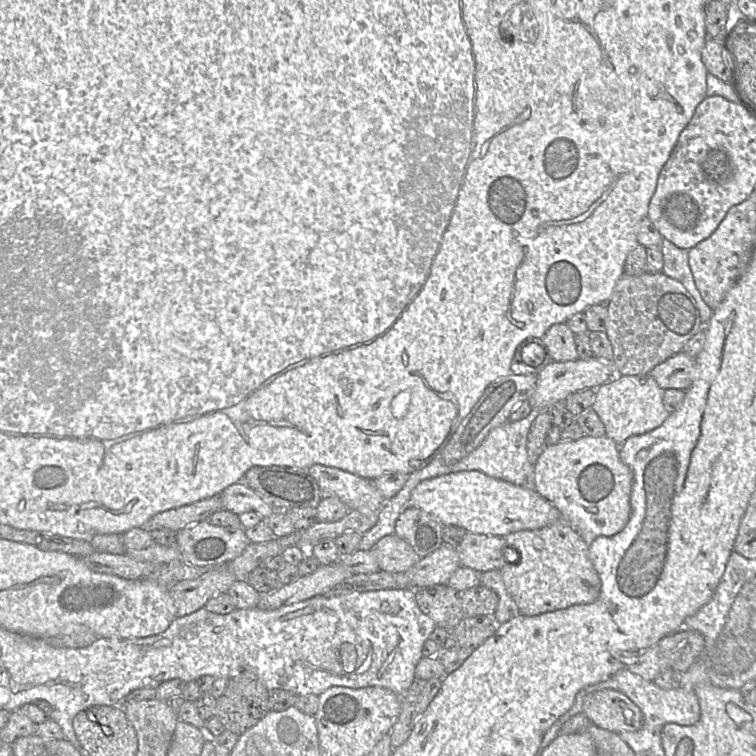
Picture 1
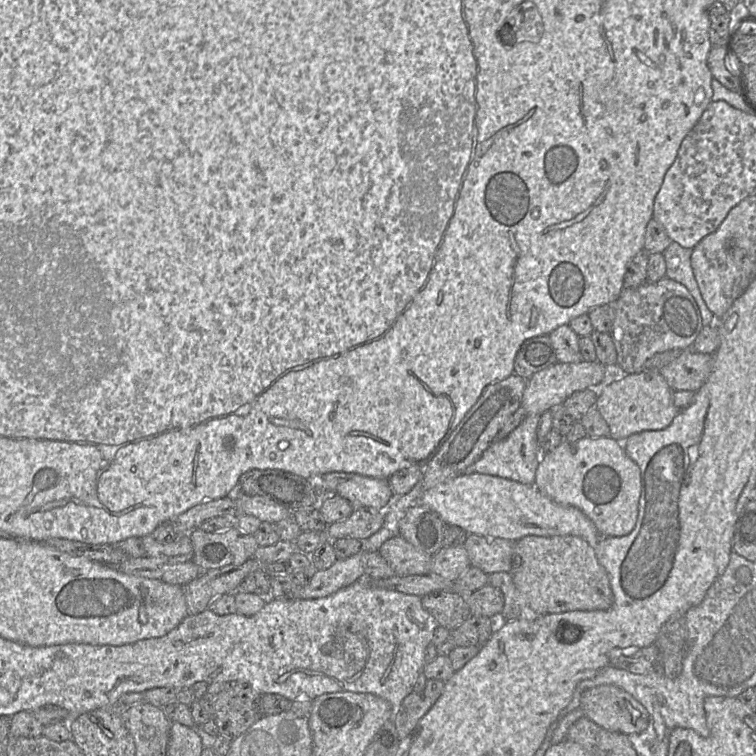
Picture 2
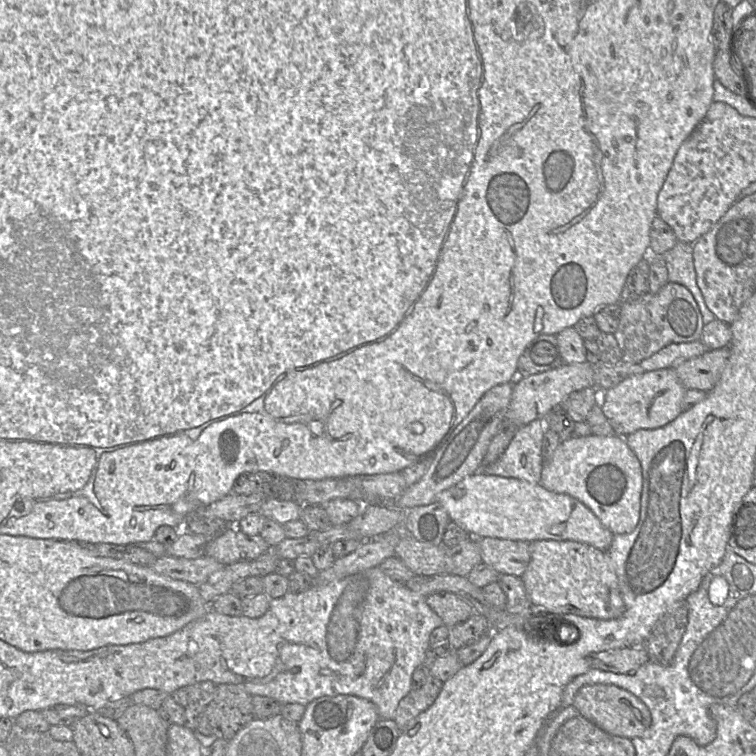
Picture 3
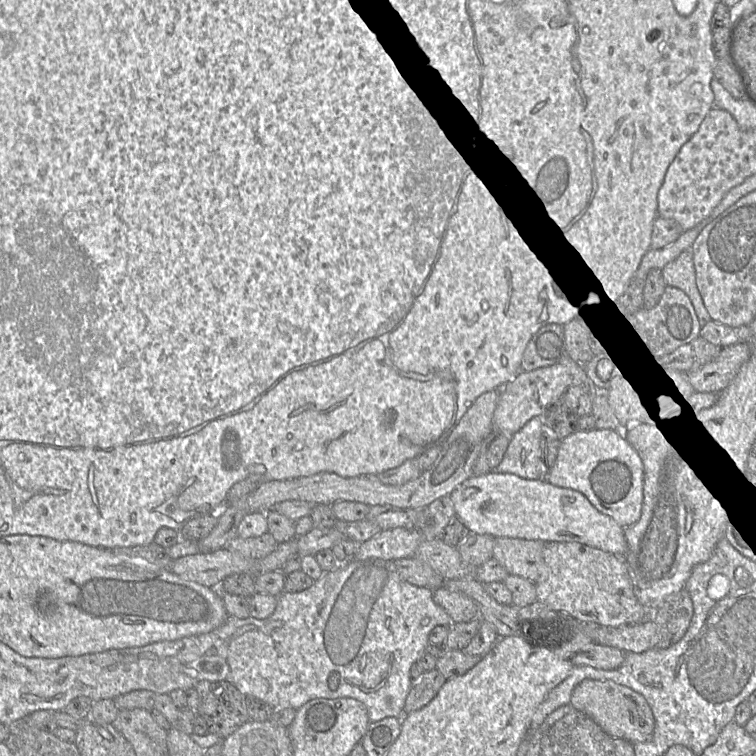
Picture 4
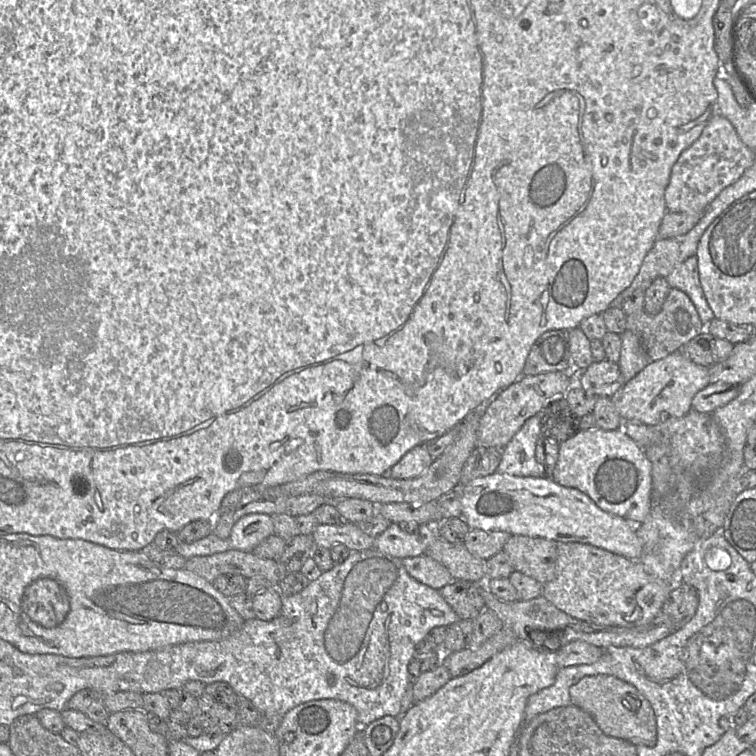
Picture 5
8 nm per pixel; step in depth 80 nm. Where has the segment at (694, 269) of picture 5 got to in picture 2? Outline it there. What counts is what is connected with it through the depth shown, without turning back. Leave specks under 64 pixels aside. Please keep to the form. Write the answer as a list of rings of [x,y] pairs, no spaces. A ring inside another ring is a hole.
[[[672,241],[662,253],[666,265],[665,276],[688,289],[698,305],[703,326],[714,325],[716,316],[706,306],[693,274],[691,252],[692,249],[684,248]]]

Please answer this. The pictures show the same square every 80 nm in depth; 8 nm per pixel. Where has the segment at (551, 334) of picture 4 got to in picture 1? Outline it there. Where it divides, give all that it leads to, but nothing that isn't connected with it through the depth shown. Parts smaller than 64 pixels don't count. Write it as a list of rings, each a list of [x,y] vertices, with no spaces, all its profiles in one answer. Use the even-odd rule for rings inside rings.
[[[528,338],[517,347],[511,363],[511,372],[515,375],[538,375],[552,361],[542,338]]]

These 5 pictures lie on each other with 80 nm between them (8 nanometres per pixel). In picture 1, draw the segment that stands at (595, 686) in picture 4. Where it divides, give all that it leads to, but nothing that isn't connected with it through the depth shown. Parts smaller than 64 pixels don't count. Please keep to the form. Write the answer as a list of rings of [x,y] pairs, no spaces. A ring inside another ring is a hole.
[[[614,689],[594,691],[584,697],[582,712],[591,723],[611,732],[635,732],[644,725],[640,708]]]

